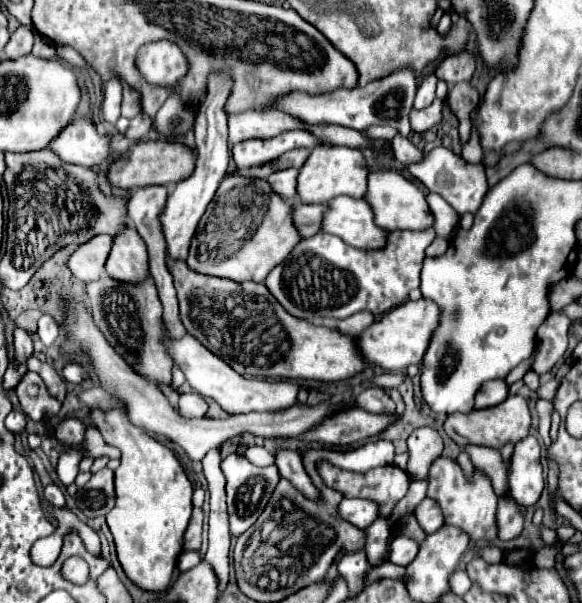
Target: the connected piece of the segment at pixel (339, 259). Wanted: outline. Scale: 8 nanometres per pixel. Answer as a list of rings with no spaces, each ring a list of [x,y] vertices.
[[[434,228],[394,230],[390,231],[384,248],[360,250],[350,248],[338,240],[338,236],[318,232],[294,246],[294,252],[290,252],[286,260],[268,274],[266,288],[286,312],[302,320],[316,316],[346,318],[360,310],[380,316],[402,304],[408,298],[408,292],[420,286],[424,250],[434,236]]]

